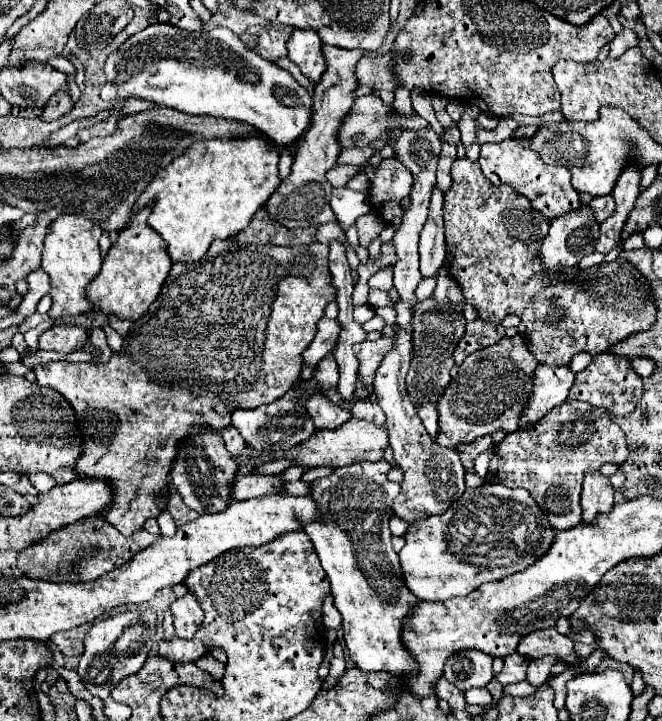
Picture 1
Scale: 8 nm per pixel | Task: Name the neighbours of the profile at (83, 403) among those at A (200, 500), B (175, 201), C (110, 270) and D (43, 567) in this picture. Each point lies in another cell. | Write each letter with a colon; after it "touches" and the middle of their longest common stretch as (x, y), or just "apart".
A: touches (178, 448)
B: touches (206, 254)
C: touches (156, 296)
D: touches (117, 529)

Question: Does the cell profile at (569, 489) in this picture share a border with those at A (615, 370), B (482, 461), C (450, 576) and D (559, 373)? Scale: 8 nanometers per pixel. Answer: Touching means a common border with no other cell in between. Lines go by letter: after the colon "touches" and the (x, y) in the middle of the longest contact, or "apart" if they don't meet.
A: touches (592, 404)
B: touches (489, 464)
C: touches (531, 496)
D: touches (542, 418)

